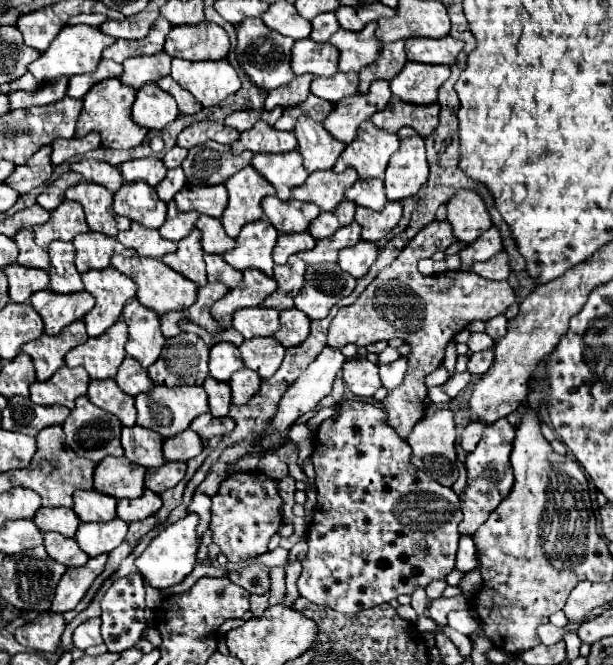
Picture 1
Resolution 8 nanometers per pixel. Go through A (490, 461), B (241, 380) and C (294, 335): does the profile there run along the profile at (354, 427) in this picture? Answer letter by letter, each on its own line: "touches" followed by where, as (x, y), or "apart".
A: touches (462, 517)
B: apart
C: apart

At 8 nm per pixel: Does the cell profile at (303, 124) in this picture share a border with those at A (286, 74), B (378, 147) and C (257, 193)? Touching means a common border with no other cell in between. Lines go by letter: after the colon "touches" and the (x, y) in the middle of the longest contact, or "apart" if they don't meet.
A: apart
B: touches (339, 156)
C: apart

